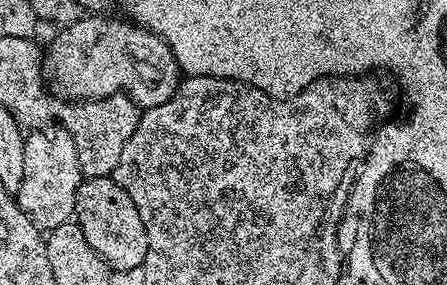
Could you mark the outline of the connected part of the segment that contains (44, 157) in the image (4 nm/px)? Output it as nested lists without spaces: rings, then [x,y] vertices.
[[[61,124],[43,125],[25,135],[24,180],[17,192],[18,207],[33,220],[39,230],[49,232],[74,218],[76,191],[84,181],[76,144]]]

